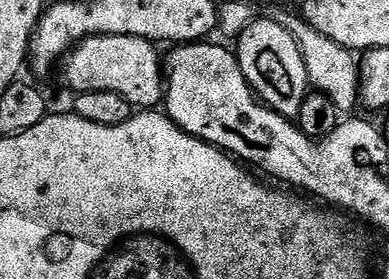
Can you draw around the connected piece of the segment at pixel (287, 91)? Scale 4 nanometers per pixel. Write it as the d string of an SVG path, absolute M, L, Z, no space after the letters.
M256 18L238 36L236 55L240 70L244 70L246 80L254 89L255 96L274 112L282 116L296 118L300 114L301 104L308 95L308 73L302 51L298 43L272 18Z

